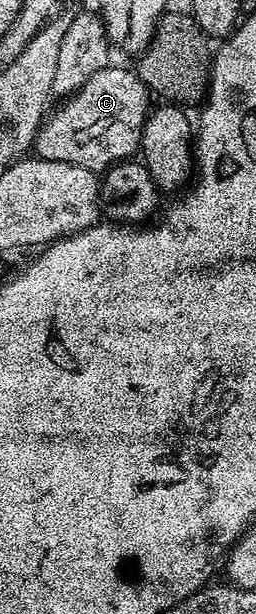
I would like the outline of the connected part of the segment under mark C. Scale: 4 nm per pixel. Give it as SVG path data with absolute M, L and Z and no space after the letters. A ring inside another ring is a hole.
M103 68L93 74L78 92L72 93L62 103L64 105L55 114L52 112L39 126L39 134L35 136L33 146L33 153L36 158L44 161L73 163L77 167L103 171L117 161L134 158L140 152L147 114L153 108L153 94L147 88L146 83L139 78L139 74L134 68Z

